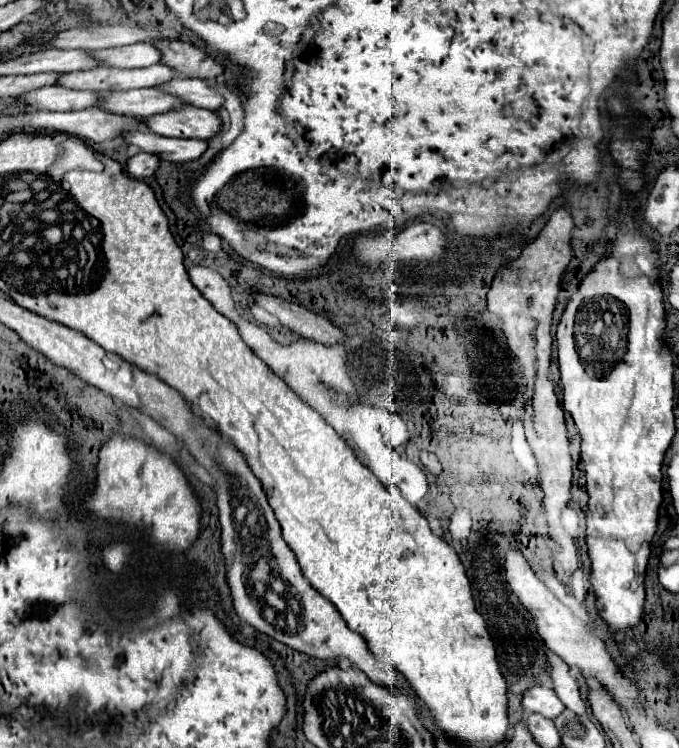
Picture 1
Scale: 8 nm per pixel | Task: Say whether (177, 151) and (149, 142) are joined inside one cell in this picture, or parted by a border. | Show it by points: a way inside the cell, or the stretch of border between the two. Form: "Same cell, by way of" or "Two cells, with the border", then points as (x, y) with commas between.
Same cell, by way of (178, 148)

